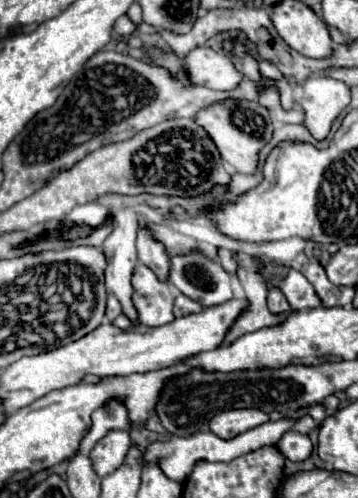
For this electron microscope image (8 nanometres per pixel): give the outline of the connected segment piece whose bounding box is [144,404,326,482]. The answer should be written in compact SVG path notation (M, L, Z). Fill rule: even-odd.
M322 404L306 406L306 408L300 408L294 418L292 418L292 416L284 416L284 418L280 418L280 420L276 420L276 422L270 420L270 422L264 422L264 424L260 424L260 426L256 426L256 428L250 428L250 430L246 430L246 432L234 436L234 438L228 438L228 440L216 436L216 434L210 432L210 430L198 432L196 436L188 436L188 438L174 436L174 438L170 438L170 440L166 440L166 442L154 442L154 444L144 452L144 460L146 460L146 462L148 462L148 460L156 460L156 462L160 464L162 472L164 472L170 480L174 480L174 482L184 482L198 460L228 462L228 460L232 460L232 458L236 458L236 456L248 454L248 452L252 452L252 450L256 450L256 448L262 448L262 446L266 446L266 444L278 444L278 440L282 438L282 434L288 432L288 430L292 430L292 426L298 422L298 418L302 418L302 416L306 416L306 414L310 414L310 416L316 420L316 424L320 424L320 422L326 418L326 408L324 408Z

